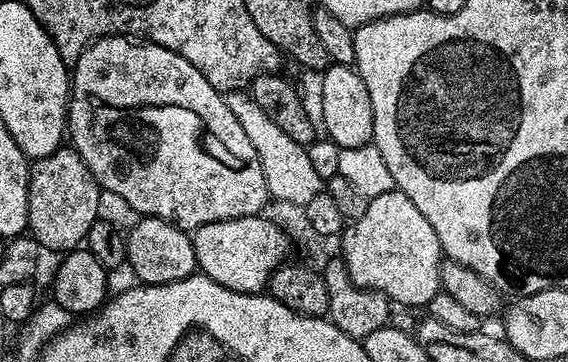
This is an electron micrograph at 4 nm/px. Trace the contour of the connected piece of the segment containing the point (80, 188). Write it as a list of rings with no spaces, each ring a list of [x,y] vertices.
[[[73,148],[57,149],[52,155],[37,158],[30,166],[30,182],[28,183],[28,226],[29,232],[42,245],[43,250],[62,249],[73,251],[85,242],[88,231],[94,221],[99,220],[97,215],[97,197],[100,186],[90,173],[84,159]]]

